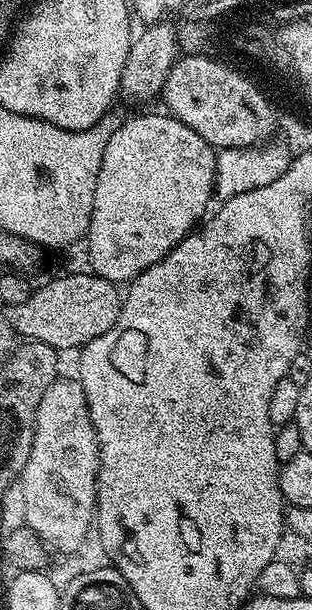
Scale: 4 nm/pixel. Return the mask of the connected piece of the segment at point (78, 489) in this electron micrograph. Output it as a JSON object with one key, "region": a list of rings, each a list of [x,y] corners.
{"region":[[[60,376],[56,378],[53,384],[49,384],[45,396],[41,396],[41,405],[37,407],[37,420],[35,421],[35,431],[33,432],[33,448],[29,452],[29,460],[25,464],[23,473],[19,475],[17,483],[17,491],[23,497],[23,518],[26,529],[31,530],[34,534],[43,541],[43,545],[50,548],[52,551],[60,550],[61,553],[67,554],[71,550],[77,549],[84,540],[87,533],[92,533],[93,523],[97,518],[97,483],[99,480],[99,445],[97,444],[97,436],[95,429],[91,423],[89,416],[89,408],[85,400],[85,392],[83,386],[74,377],[66,378]]]}

